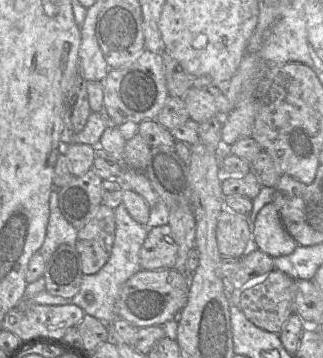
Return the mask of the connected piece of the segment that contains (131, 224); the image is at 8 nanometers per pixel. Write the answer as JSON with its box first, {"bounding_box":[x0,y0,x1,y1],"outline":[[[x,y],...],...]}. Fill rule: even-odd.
{"bounding_box":[24,203,150,324],"outline":[[[123,203],[114,209],[115,213],[115,240],[112,252],[106,264],[95,274],[82,275],[79,292],[73,298],[62,298],[50,295],[45,288],[44,278],[39,278],[26,286],[24,298],[32,299],[42,305],[67,305],[73,304],[80,307],[85,314],[91,315],[103,324],[111,324],[116,318],[116,301],[122,285],[134,274],[141,270],[139,252],[148,234],[150,227],[139,224],[127,212]],[[92,293],[93,302],[86,300],[86,294]]]}

